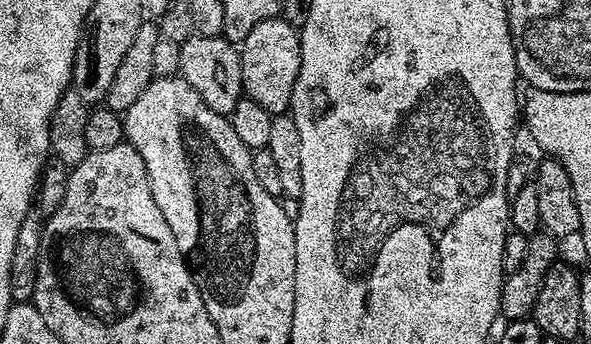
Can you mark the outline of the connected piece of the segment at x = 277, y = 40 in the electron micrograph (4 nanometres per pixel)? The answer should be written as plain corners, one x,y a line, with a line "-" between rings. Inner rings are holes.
283,16
262,19
250,35
246,35
244,41
239,42
240,62
242,63
242,87
243,96
254,99
258,107
266,107
270,114
288,113
292,108
292,96
294,95
294,83
298,83
298,71
300,70
300,35
293,25
286,23

